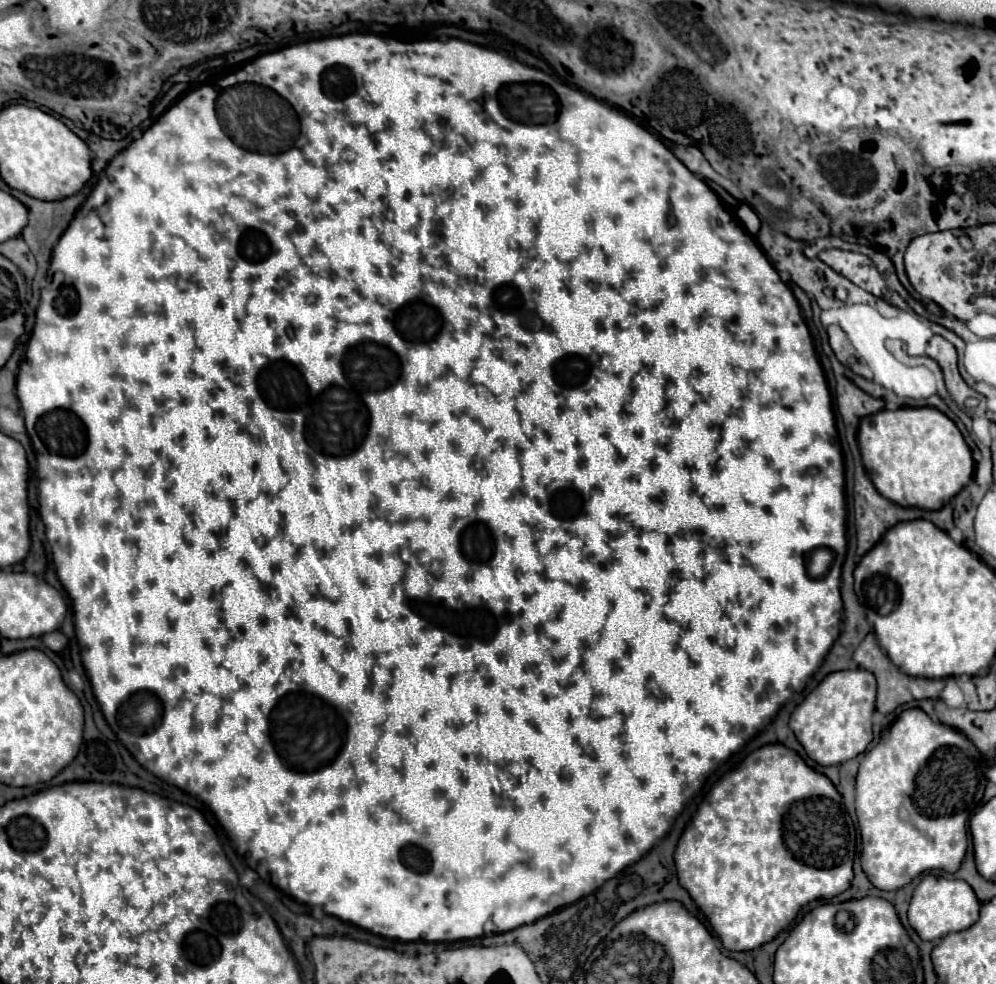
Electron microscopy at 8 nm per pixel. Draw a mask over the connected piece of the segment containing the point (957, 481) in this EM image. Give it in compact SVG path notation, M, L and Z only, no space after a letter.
M902 407L896 411L882 409L878 411L878 415L868 415L860 423L858 445L860 445L864 467L876 491L902 507L918 507L928 511L942 509L946 503L950 503L954 495L962 491L962 487L972 479L974 473L974 459L962 433L958 431L952 419L948 419L942 411L932 407L918 407L918 409Z

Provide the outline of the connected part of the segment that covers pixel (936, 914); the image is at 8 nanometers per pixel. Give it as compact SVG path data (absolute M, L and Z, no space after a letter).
M926 875L914 889L908 909L908 921L912 929L920 935L920 939L934 941L952 931L964 931L970 925L974 925L978 921L978 911L980 911L980 901L966 881Z

